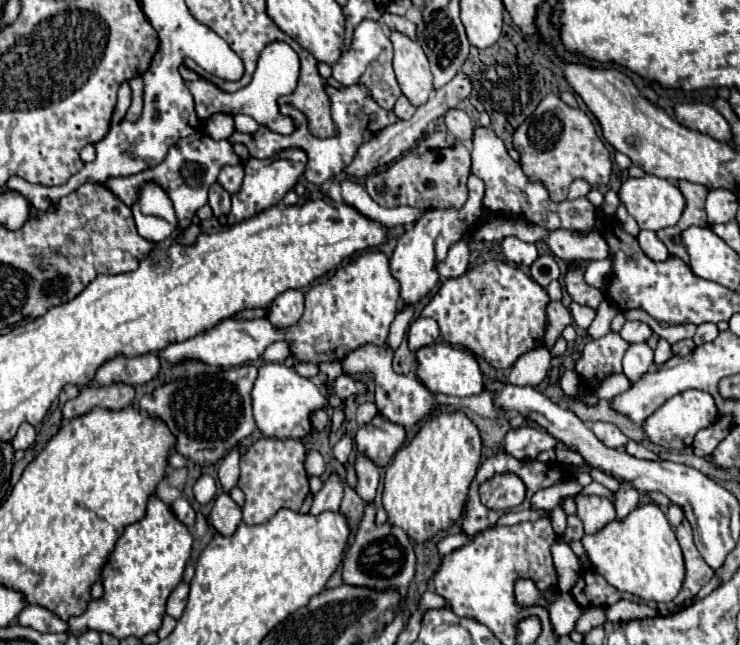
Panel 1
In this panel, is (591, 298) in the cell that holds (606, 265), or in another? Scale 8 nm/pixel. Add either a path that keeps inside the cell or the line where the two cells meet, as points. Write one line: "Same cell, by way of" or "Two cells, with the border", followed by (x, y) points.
Two cells, with the border (589, 262), (586, 271), (584, 272), (584, 280), (590, 286), (597, 288), (597, 290), (605, 291)

